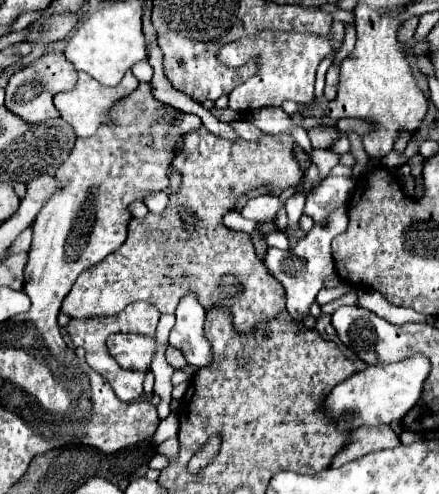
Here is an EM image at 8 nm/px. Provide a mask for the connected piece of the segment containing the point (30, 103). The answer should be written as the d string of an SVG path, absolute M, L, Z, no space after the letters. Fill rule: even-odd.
M51 51L51 53L41 55L27 67L15 71L13 75L9 75L9 81L5 87L7 91L5 107L29 123L37 123L37 121L43 123L49 119L57 119L59 113L53 105L53 95L65 89L73 89L75 85L77 85L77 69L65 59L61 51Z

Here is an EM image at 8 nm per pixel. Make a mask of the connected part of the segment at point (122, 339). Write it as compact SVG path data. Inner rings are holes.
M112 334L107 339L109 353L125 369L149 371L155 355L155 339L137 334Z

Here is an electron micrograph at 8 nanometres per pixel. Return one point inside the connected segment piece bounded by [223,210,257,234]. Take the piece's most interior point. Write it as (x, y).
(233, 220)

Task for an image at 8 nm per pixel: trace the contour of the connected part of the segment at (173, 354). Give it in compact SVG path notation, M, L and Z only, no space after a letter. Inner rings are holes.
M170 345L166 350L165 356L168 356L169 365L171 365L175 371L177 371L177 369L183 369L183 367L187 365L182 353L177 349L173 349Z

